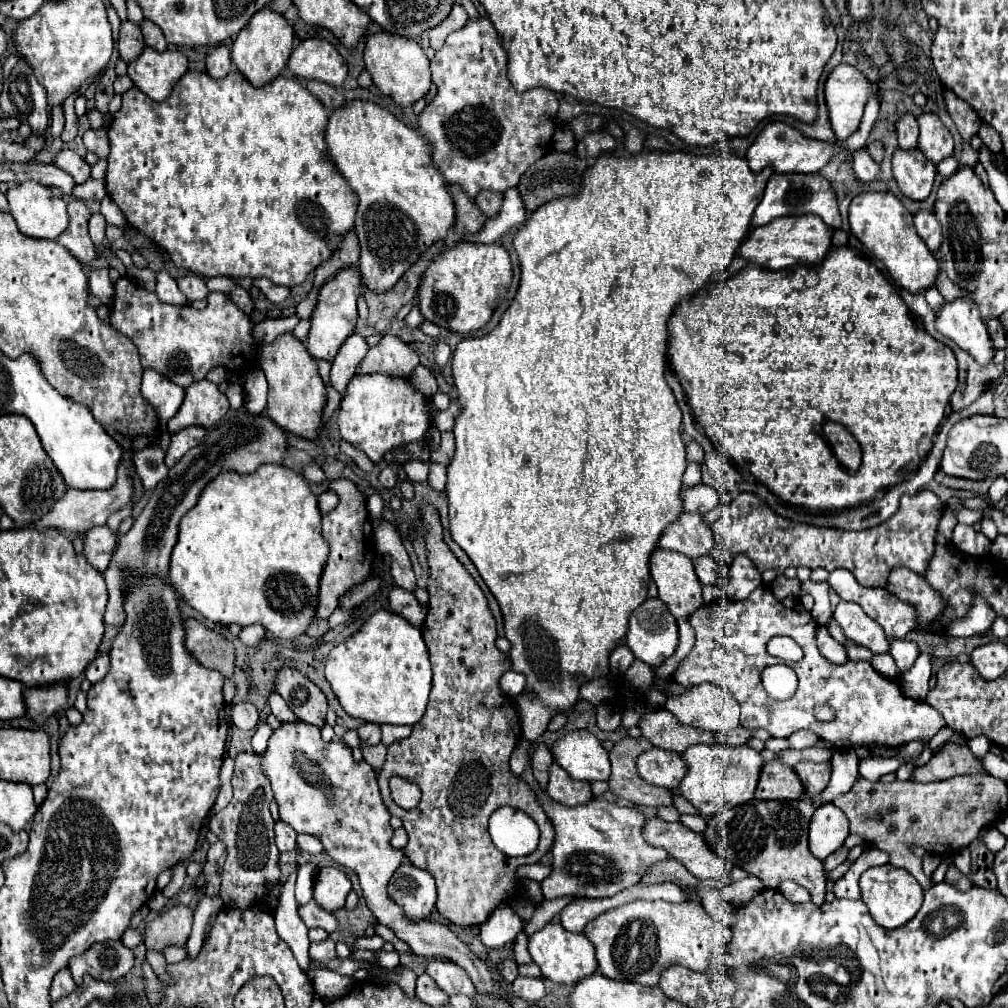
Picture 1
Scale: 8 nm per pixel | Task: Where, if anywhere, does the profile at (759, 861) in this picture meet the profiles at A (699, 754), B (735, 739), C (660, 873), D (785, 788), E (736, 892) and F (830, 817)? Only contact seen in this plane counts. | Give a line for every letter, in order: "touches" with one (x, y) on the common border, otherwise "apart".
A: touches (730, 809)
B: apart
C: apart
D: touches (779, 799)
E: touches (758, 879)
F: touches (807, 838)

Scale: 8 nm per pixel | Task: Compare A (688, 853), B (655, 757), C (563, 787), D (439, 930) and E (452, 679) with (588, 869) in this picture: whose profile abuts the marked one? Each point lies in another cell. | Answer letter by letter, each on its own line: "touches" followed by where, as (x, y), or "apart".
A: touches (650, 843)
B: apart
C: touches (564, 803)
D: apart
E: touches (547, 819)

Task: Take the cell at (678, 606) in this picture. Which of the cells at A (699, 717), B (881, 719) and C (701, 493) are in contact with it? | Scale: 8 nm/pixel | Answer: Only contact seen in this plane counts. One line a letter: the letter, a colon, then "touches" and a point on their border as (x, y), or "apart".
A: apart
B: touches (694, 611)
C: apart

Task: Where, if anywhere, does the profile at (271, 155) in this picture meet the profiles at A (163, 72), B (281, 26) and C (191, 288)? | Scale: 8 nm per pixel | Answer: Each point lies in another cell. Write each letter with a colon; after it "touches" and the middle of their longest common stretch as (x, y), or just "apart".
A: touches (169, 92)
B: touches (253, 83)
C: touches (197, 274)

